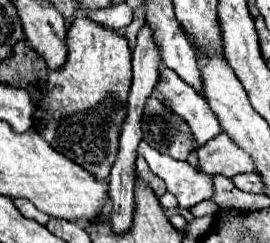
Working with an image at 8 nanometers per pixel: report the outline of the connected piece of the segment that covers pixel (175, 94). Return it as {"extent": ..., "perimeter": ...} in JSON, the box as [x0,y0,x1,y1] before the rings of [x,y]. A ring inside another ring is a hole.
{"extent":[157,70,221,146],"perimeter":[[[165,70],[165,78],[159,80],[157,92],[165,94],[173,110],[187,120],[191,134],[195,136],[195,142],[199,146],[221,132],[217,116],[213,114],[213,110],[209,110],[209,106],[205,106],[205,98],[201,98],[201,94],[185,84],[173,70]]]}

